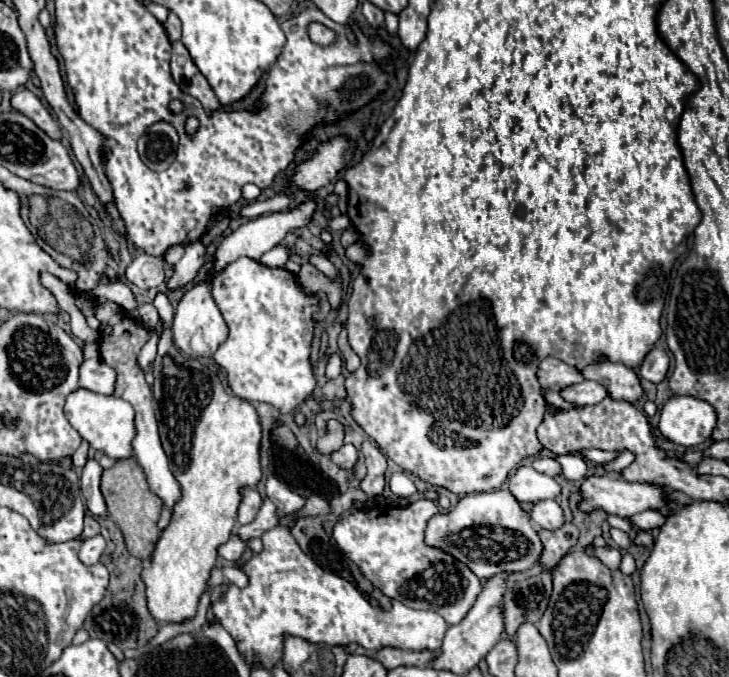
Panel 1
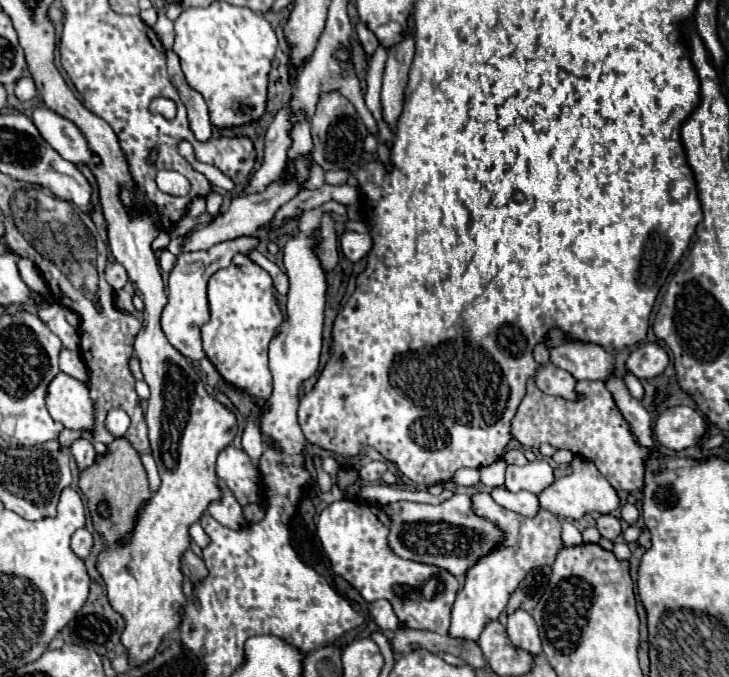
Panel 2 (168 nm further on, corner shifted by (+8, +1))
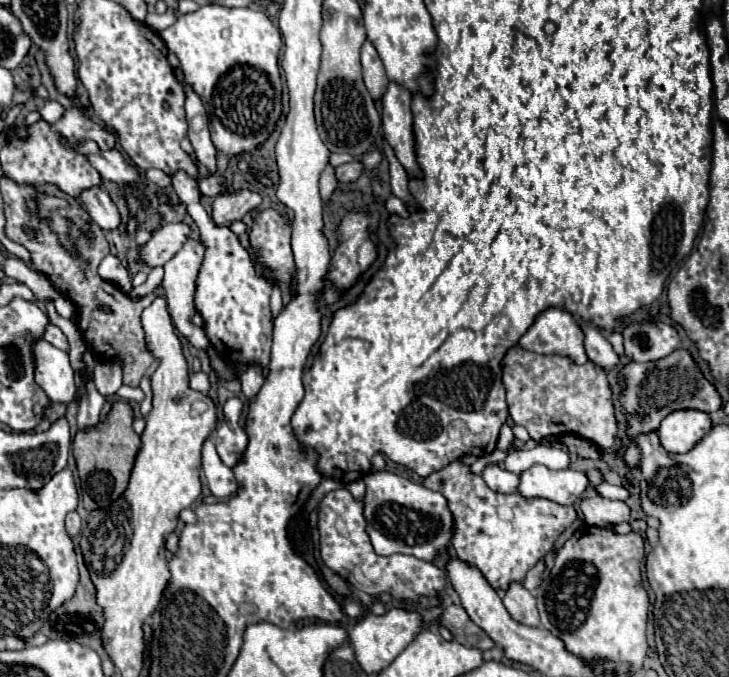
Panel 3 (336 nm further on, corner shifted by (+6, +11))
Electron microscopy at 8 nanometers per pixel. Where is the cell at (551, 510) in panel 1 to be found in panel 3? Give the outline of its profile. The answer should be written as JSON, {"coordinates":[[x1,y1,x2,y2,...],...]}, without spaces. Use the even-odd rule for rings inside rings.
{"coordinates":[[489,465,481,471,483,481,499,493,517,493,517,485,519,485,519,477,507,469,501,469,499,465]]}

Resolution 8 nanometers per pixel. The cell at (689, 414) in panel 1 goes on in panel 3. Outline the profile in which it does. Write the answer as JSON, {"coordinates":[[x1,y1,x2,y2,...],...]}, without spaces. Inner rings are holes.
{"coordinates":[[675,411,667,415,657,431,667,453,687,453,711,431,711,419,701,411]]}

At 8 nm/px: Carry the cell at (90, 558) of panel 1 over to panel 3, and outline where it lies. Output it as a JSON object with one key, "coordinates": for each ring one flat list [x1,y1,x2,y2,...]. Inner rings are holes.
{"coordinates":[[77,511,67,513,67,517,65,517,65,529,67,529,67,533,69,533,71,537,79,533,79,529,81,529,81,519,79,519]]}

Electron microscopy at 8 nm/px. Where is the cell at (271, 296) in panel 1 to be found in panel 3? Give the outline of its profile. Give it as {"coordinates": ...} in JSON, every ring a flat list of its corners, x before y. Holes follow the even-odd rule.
{"coordinates":[[175,171,173,187,181,203,187,207,187,213,197,223,201,233,201,243,205,245,203,265,195,281,195,307,205,319,205,335,209,337,211,345,225,361,243,363,243,365,257,363,265,369,267,375,271,331,273,331,269,295,273,287,269,285,267,279,257,275,251,253,241,247,233,231,227,227,217,227,213,219,207,215,207,211,199,203,197,181,183,171]]}

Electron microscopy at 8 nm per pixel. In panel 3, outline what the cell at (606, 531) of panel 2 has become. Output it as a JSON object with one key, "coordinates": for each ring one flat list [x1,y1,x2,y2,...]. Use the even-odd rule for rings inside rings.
{"coordinates":[[587,497,581,499,581,513,585,517,587,525,595,527,607,527,609,523,621,523,629,521,629,505,625,501,613,501,603,497]]}

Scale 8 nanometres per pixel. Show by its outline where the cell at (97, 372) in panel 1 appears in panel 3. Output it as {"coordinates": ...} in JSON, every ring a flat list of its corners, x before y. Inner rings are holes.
{"coordinates":[[49,323,49,325,47,325,47,329,45,329,45,333,43,333,43,339,45,339,45,341,49,341,51,345,55,345,55,347,59,347,59,349,67,351,67,337,61,333,61,329,59,329,57,325]]}

